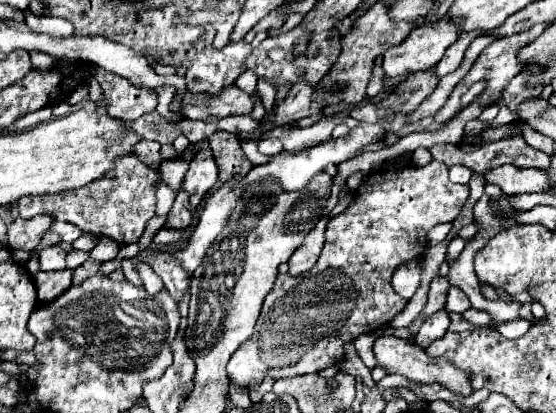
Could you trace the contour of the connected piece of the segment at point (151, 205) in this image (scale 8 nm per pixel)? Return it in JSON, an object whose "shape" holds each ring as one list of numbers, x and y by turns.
{"shape":[[136,155,120,157,116,161,116,169,100,177,100,181,92,181,80,189,68,189,54,195,36,195,36,197,22,197,18,201,20,217,36,217,42,213,52,215,60,221,70,221,72,225,80,227,84,233,96,237,110,237,118,243,136,243,146,223,156,215,156,181,160,173,146,163,142,163]]}

